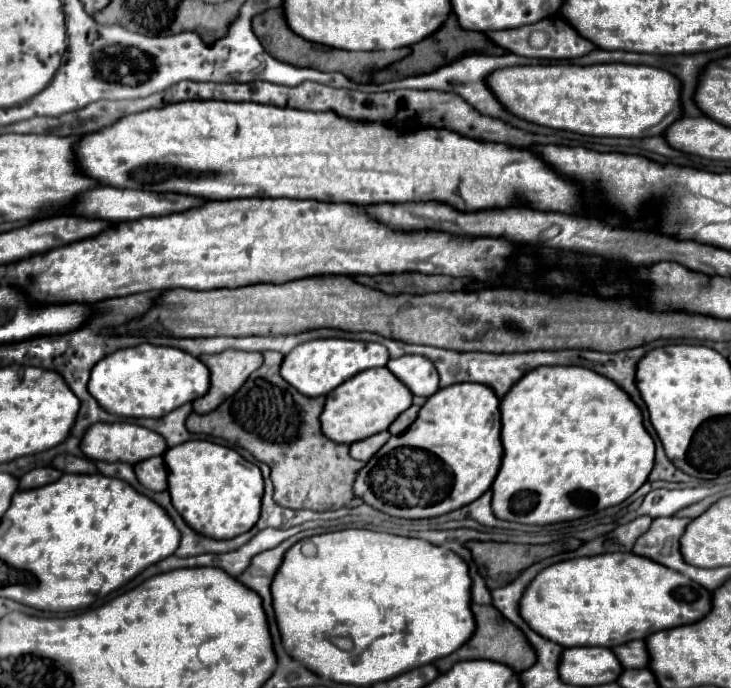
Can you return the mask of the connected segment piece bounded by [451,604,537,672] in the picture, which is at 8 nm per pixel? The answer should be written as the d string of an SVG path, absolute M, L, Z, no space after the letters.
M473 604L471 612L475 616L475 632L461 648L457 648L451 654L451 660L459 662L459 660L471 660L471 658L477 660L479 658L479 660L493 660L493 662L501 662L501 664L505 662L505 666L509 666L513 672L523 672L535 664L535 660L537 660L535 652L527 644L523 632L517 626L513 626L509 620L505 620L499 610L495 610L493 606Z

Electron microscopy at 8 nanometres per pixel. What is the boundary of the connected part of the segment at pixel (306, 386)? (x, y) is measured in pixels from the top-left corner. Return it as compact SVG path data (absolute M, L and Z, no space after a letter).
M319 338L293 348L289 356L285 356L281 364L281 376L295 386L305 396L327 396L331 390L341 386L345 380L353 378L355 374L379 368L389 362L389 352L379 342L355 342L343 338Z

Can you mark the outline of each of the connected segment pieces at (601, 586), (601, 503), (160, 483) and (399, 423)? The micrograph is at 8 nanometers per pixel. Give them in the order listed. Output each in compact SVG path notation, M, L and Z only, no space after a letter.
M631 552L563 560L541 570L525 588L519 614L539 636L571 646L605 646L643 640L653 632L693 624L711 608L711 592L693 580Z
M539 366L501 400L503 462L491 486L493 512L501 520L521 524L553 524L589 516L617 506L637 492L655 462L655 442L643 426L639 406L625 390L583 366Z
M161 456L135 464L135 474L137 474L137 480L153 492L167 490L167 470Z
M415 398L413 400L413 406L411 408L407 408L393 424L391 424L391 428L389 428L389 432L393 434L393 436L399 436L399 434L403 434L413 422L415 422L415 418L417 418L417 414L419 414L419 410L421 410L421 406L425 404L425 398Z

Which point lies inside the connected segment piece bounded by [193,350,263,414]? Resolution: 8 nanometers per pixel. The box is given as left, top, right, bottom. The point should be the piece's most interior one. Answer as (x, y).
(229, 370)

